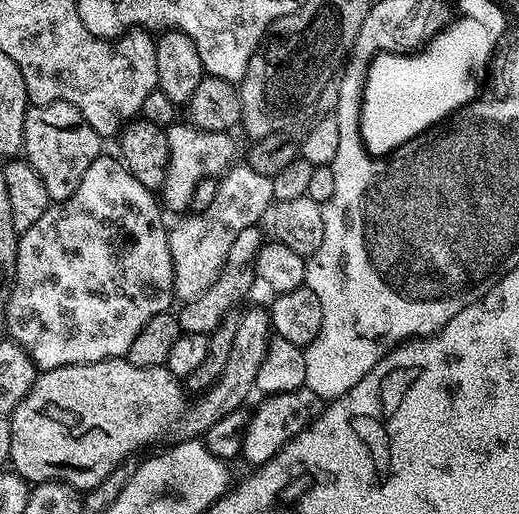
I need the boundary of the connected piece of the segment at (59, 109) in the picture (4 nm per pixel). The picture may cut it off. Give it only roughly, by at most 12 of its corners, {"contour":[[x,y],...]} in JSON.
{"contour":[[68,102],[27,107],[24,158],[51,201],[76,194],[103,137]]}

